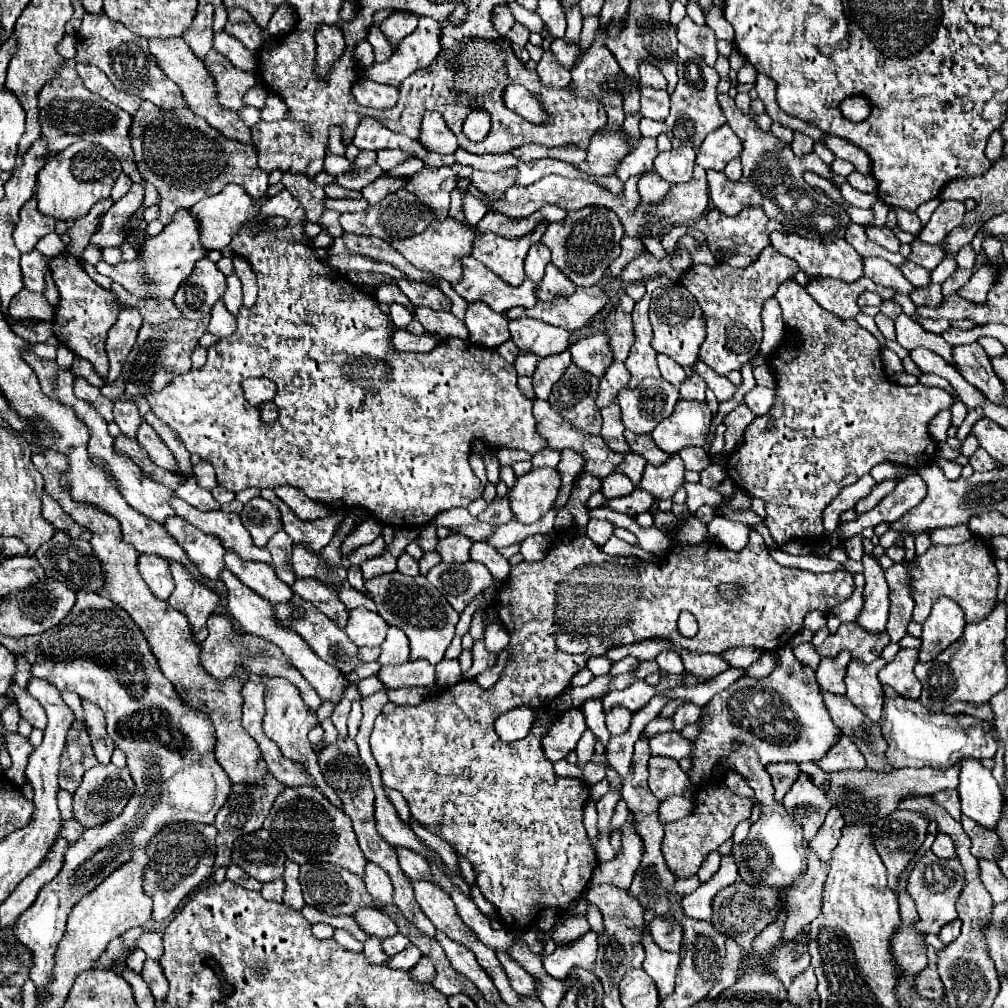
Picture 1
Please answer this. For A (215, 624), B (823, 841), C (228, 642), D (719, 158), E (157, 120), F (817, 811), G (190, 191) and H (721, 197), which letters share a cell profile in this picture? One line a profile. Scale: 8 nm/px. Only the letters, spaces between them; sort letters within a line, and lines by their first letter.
A C
B
D
E G
F
H

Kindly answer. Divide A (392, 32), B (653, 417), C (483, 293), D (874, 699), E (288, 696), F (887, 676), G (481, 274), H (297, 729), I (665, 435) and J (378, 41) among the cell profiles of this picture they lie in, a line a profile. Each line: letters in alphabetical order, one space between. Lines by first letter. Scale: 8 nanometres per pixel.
A
B
C G
D
E H
F
I
J

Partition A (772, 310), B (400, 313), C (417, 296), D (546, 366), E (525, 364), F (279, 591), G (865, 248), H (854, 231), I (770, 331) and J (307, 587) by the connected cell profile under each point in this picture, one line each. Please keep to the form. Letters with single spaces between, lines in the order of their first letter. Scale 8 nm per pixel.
A I
B
C
D
E
F
G H
J

